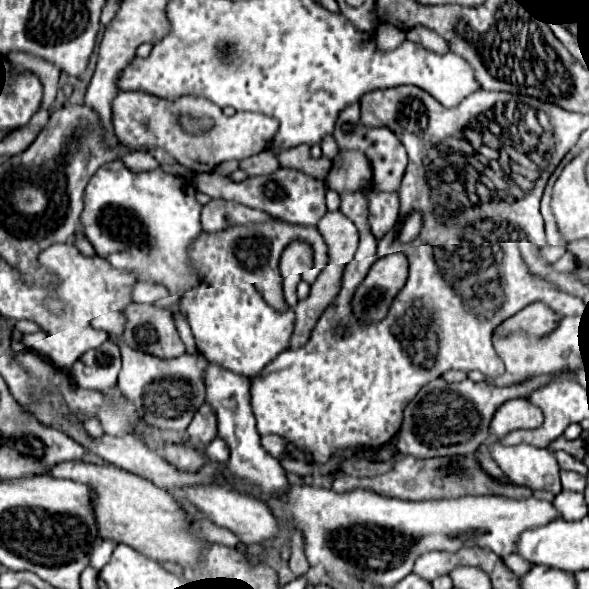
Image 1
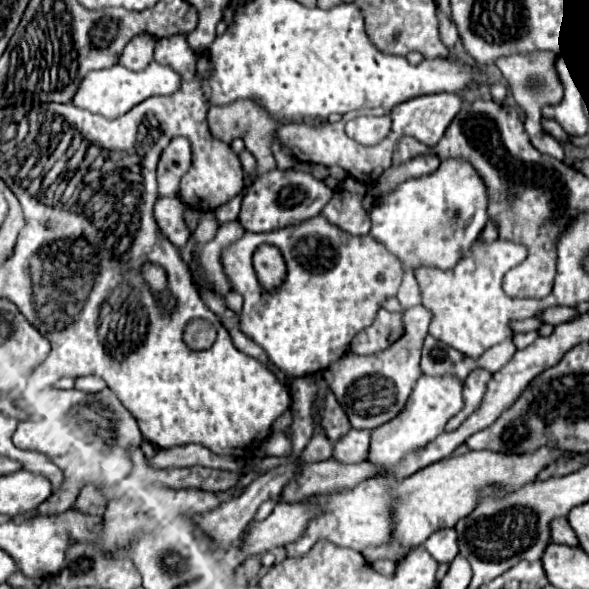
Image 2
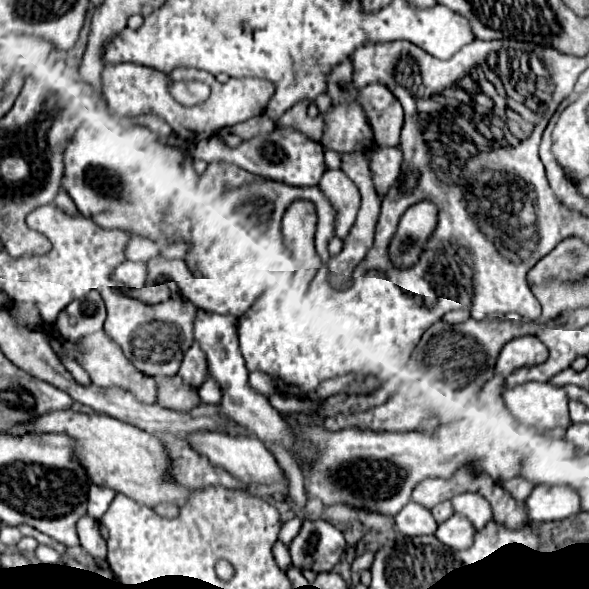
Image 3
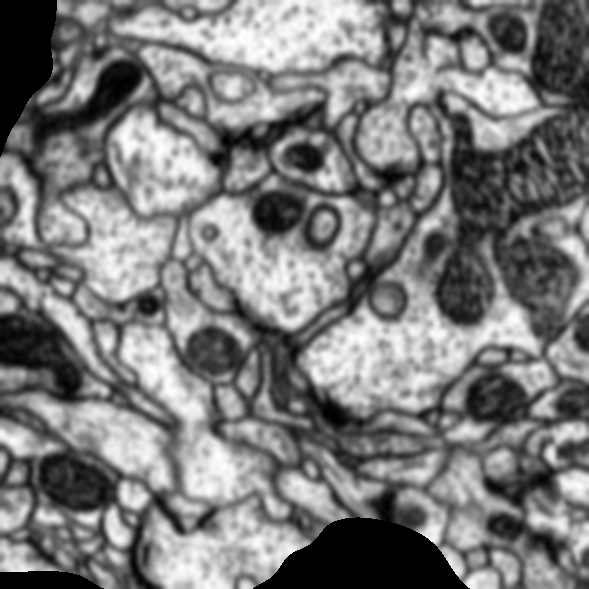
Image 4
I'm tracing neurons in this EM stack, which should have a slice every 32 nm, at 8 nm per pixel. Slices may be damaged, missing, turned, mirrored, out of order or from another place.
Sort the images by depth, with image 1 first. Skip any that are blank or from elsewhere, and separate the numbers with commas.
1, 3, 2, 4

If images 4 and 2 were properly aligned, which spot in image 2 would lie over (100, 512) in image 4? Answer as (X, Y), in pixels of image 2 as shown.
(474, 563)

